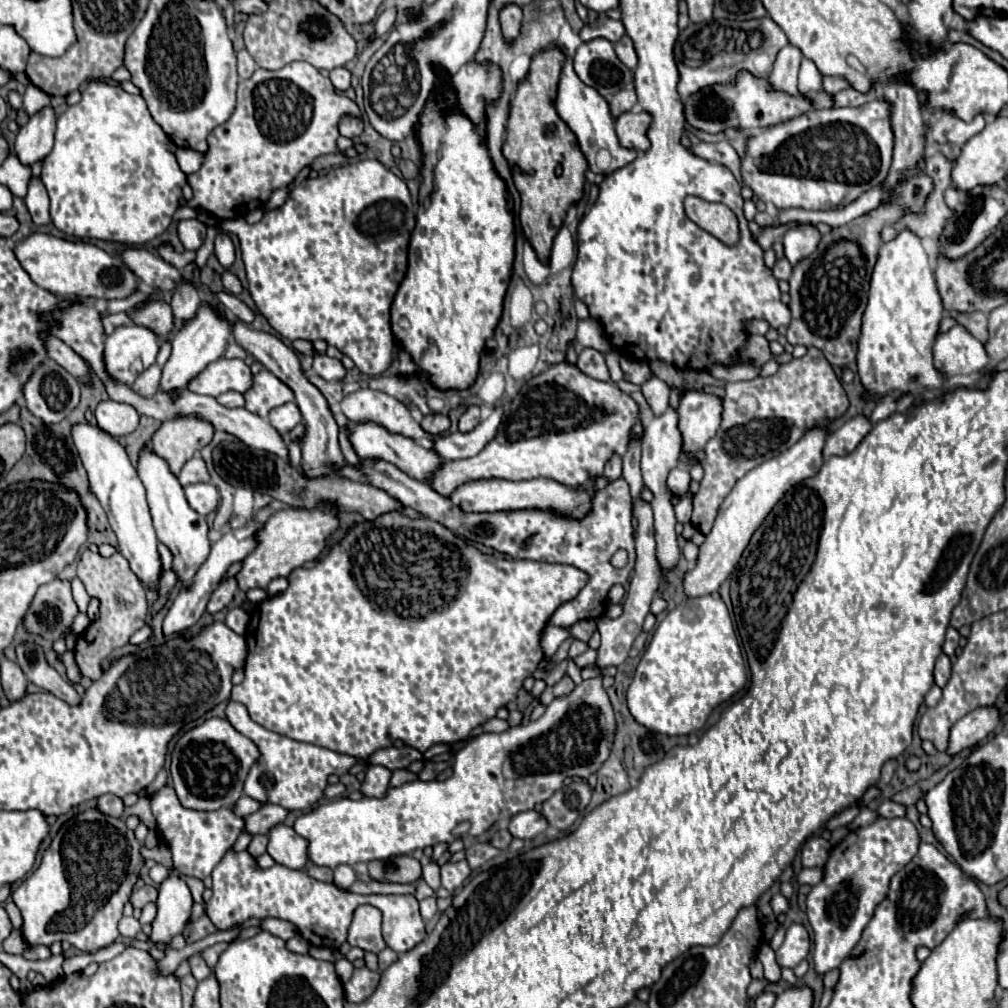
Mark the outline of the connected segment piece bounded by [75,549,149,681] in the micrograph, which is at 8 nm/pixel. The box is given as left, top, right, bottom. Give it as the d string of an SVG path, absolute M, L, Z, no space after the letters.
M85 549L81 553L81 559L77 563L77 577L85 583L89 597L99 601L99 615L91 625L77 635L75 643L75 661L79 665L79 671L83 677L95 681L101 677L101 661L117 647L125 645L129 637L141 629L147 621L147 599L145 599L145 589L133 577L133 571L129 569L129 563L121 553L113 553L111 557L101 557L99 553L91 553Z

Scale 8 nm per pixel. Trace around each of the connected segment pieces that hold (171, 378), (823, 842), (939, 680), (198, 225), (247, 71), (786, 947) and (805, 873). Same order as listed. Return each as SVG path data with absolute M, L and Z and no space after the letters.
M201 305L201 309L197 311L197 317L193 321L189 321L189 325L185 325L185 329L181 329L181 333L177 333L177 337L173 337L175 349L169 357L169 361L163 367L163 377L159 381L159 389L165 393L177 393L187 389L187 385L213 361L221 359L225 349L227 349L227 341L229 339L229 321L221 321L215 313L215 309L211 305Z
M811 837L801 847L801 865L803 867L823 867L831 851L831 843L823 837Z
M941 655L935 663L935 683L939 687L945 687L949 677L951 677L951 661L949 661L947 655Z
M197 219L181 220L177 224L178 237L189 251L197 251L205 239L205 225Z
M243 49L237 53L237 71L239 71L239 77L241 79L247 79L253 75L253 71L257 69L257 63L253 61L253 57Z
M799 923L789 925L787 933L785 933L785 941L777 949L779 967L791 967L793 969L795 965L799 965L809 955L809 949L811 949L811 939L809 939L807 929Z
M803 869L797 875L797 883L799 885L817 885L817 881L821 881L821 869Z

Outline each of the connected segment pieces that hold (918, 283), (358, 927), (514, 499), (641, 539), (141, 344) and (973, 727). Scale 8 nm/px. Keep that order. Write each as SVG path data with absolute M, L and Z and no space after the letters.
M903 229L897 233L895 239L879 247L879 257L871 275L869 303L863 315L863 329L861 329L859 351L857 351L859 375L869 397L879 399L893 391L921 395L927 389L937 389L943 385L945 379L941 377L941 373L937 373L937 369L933 369L933 355L931 355L931 347L937 337L941 317L943 317L943 305L937 293L931 261L925 249L921 247L921 239L911 229Z
M359 905L355 909L347 931L347 943L373 953L379 953L387 947L381 937L381 911L377 907Z
M533 479L533 481L471 481L469 485L461 485L457 493L453 493L451 501L463 511L513 511L513 509L553 509L557 513L565 513L571 517L583 517L589 511L593 491L575 491L557 481L549 479Z
M641 497L635 499L633 503L633 515L637 519L637 535L635 535L635 543L637 543L637 563L635 563L635 575L631 579L627 597L623 601L623 615L617 619L607 619L603 617L601 621L597 621L597 631L601 633L601 647L599 647L599 655L595 661L595 667L617 667L621 665L631 649L633 639L641 633L643 627L643 619L649 613L649 605L651 599L657 593L657 585L661 579L661 571L657 569L657 557L655 557L655 537L653 537L653 509L651 503L643 501Z
M143 325L117 327L105 339L105 367L111 377L131 385L141 371L155 363L159 347L157 335Z
M993 707L975 709L973 713L965 715L963 719L959 719L959 721L953 725L947 753L949 753L949 755L957 755L957 753L961 753L961 751L967 749L967 747L977 745L977 743L983 741L997 725L1001 725L1001 717L997 717L997 713L993 713Z

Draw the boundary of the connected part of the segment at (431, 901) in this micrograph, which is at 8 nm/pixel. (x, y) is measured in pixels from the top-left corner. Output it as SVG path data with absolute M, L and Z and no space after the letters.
M427 897L427 899L423 899L423 901L419 903L419 907L421 907L421 917L423 917L425 921L429 921L429 919L437 913L437 899L435 899L435 897Z

